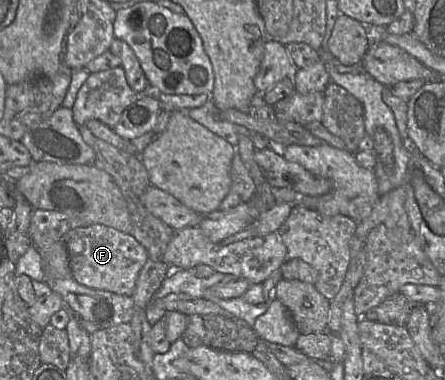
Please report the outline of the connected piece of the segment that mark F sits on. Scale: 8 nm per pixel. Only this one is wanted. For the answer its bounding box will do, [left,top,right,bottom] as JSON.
[63,224,148,296]

